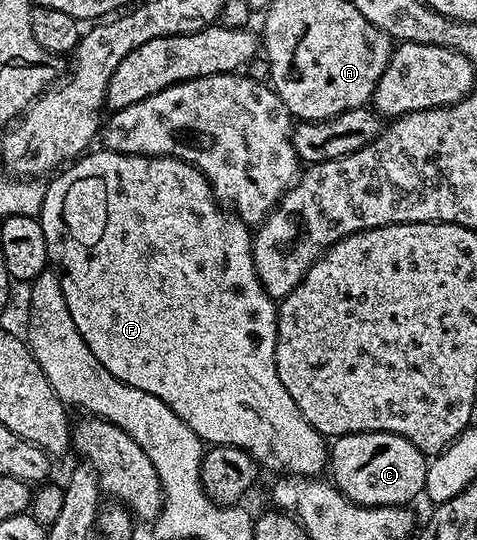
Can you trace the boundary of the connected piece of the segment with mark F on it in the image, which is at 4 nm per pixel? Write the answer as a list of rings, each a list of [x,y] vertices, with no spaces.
[[[97,149],[66,165],[56,175],[58,178],[46,185],[43,208],[39,215],[43,236],[47,240],[47,256],[55,267],[57,277],[61,279],[67,312],[71,312],[71,320],[75,320],[75,328],[79,328],[79,336],[83,336],[87,348],[95,352],[95,360],[99,360],[99,364],[103,364],[103,368],[107,368],[107,372],[111,372],[111,376],[123,384],[151,392],[151,396],[167,404],[167,408],[171,408],[171,412],[175,412],[183,424],[197,433],[202,443],[239,448],[245,454],[252,454],[258,467],[265,469],[266,466],[274,470],[277,476],[320,475],[320,470],[326,469],[329,460],[327,442],[306,420],[303,412],[295,408],[295,400],[291,400],[287,388],[283,388],[283,380],[279,380],[279,372],[275,368],[278,303],[265,293],[255,272],[250,227],[217,201],[213,187],[191,164],[178,158],[151,158],[148,154],[116,154],[113,150]]]

